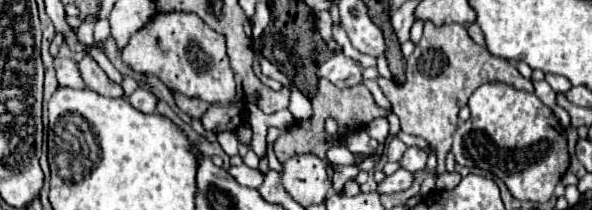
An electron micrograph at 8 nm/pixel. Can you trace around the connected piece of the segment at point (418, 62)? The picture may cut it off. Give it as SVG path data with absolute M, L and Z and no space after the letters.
M424 24L424 36L416 50L408 58L406 82L396 84L386 78L378 78L392 110L400 118L400 126L406 134L424 138L437 156L436 178L446 172L446 156L452 146L452 134L458 126L458 110L466 106L470 94L486 82L504 82L516 90L534 92L532 80L526 80L514 64L502 58L492 58L484 46L478 46L460 24L452 26L428 26Z

